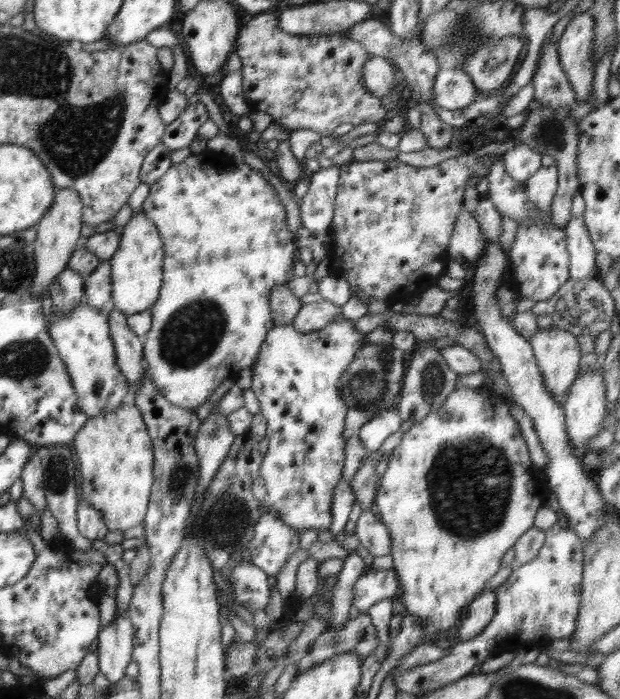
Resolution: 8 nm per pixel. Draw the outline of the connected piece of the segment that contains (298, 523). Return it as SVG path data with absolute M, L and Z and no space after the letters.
M348 319L338 320L338 322L332 322L328 326L309 333L298 332L294 326L290 325L278 325L273 326L270 332L266 335L262 346L260 347L257 361L252 366L252 387L258 402L260 402L260 414L266 418L267 431L266 435L269 440L268 450L263 456L262 464L260 464L260 477L264 479L264 485L266 485L266 496L259 502L261 506L262 514L272 513L276 511L280 518L286 525L290 525L290 528L296 529L300 532L300 529L314 529L317 532L322 532L330 528L332 522L332 514L330 514L330 504L334 496L334 487L338 483L343 474L343 464L345 461L345 448L346 441L342 438L342 431L344 431L344 425L346 420L346 406L344 406L344 400L342 400L342 394L338 390L338 379L347 370L350 362L354 359L357 351L360 347L368 344L366 342L366 333L358 332L354 330L354 324Z

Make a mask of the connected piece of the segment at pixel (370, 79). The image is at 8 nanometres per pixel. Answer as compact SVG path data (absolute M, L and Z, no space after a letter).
M371 53L368 54L368 60L362 64L362 78L366 88L379 98L384 94L388 96L390 90L396 87L396 72L392 64L384 57Z

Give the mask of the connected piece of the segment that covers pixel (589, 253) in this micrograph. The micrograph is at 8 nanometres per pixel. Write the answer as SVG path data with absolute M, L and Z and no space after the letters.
M571 218L563 232L569 253L570 280L583 280L584 277L593 275L597 251L586 229L584 218Z

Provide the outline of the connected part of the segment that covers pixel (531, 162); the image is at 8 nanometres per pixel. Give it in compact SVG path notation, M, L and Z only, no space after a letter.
M516 143L503 157L506 173L522 184L541 167L541 154L528 143Z

